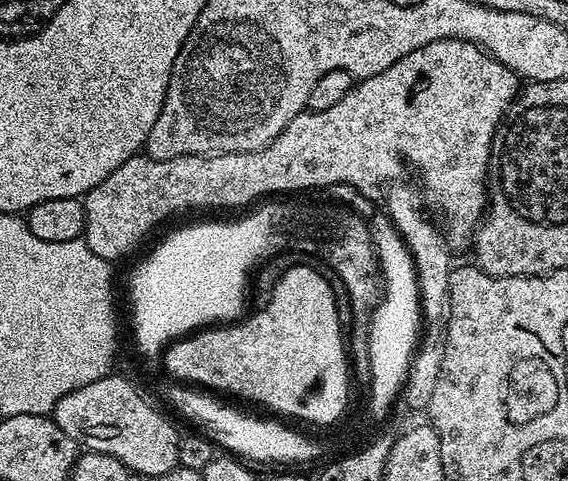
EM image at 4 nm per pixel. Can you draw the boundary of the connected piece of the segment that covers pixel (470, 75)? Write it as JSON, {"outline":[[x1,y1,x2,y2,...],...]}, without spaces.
{"outline":[[462,39,433,41,421,49,413,49,413,53,409,53,405,57,401,57,401,61,389,65,389,69,368,79,358,80,351,91,345,93,345,97,341,97,341,101,337,101,337,105,333,105,333,109,321,109,320,111,304,109,297,117,293,117,293,121,289,121,289,125,285,125,285,129,268,147,262,147,259,151,221,152,219,155,182,155,172,159,152,159,146,153,134,155,129,161,125,161,125,165,113,169,113,173,109,173,109,177,105,177,105,181,101,181,101,185,88,191,82,200,85,209,83,239,89,245,89,249,93,249,93,253,97,253,97,257,116,261,115,259,121,258,122,255,129,254,158,223,165,222,170,215,179,215,182,211,203,211,206,207,243,207,246,203,253,202,254,199,259,201,264,197,274,196,274,191,303,191,306,187,331,187,334,183,348,183,351,187,379,187,382,183,390,184,395,181,390,181,390,179,397,178,403,171,403,163,408,163,413,170,419,171,419,179,423,182,421,191,430,210,436,216,438,216,437,214,443,215,444,224,442,223,442,226,445,228,445,238,448,244,452,248,470,248,475,238,475,228,483,222,487,210,487,166,491,156,491,142,495,136,495,129,503,122,503,117,507,114,511,102,515,100,520,87,521,79,518,75,509,73,507,68,502,67,499,63,489,61,488,56,474,43,464,43]]}

